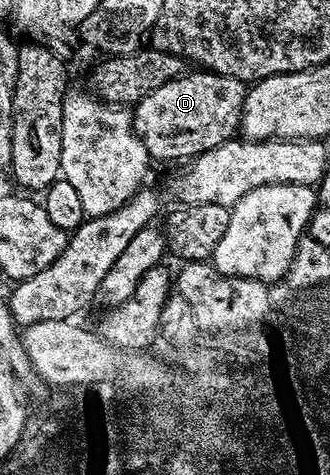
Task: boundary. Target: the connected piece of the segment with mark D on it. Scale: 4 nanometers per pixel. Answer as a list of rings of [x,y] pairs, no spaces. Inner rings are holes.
[[[188,72],[182,78],[170,80],[170,84],[162,84],[162,88],[154,88],[154,92],[135,103],[132,127],[142,140],[149,159],[191,160],[228,141],[240,130],[245,93],[245,83],[236,78],[211,72]]]

